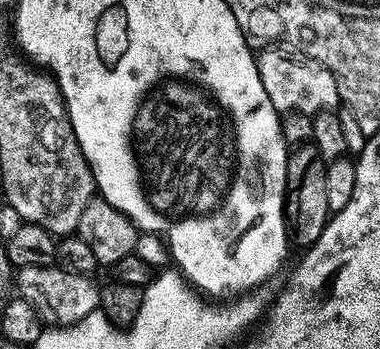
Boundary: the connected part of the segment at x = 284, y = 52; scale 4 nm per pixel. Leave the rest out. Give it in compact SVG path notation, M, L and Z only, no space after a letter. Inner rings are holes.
M264 46L256 56L256 70L270 102L279 113L300 111L315 114L326 109L335 109L341 103L334 74L316 60L288 46Z

